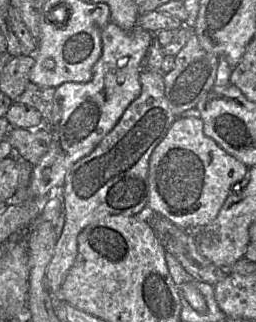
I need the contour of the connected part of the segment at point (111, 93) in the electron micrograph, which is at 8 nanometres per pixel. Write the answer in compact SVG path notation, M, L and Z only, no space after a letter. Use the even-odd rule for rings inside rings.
M110 21L102 30L101 40L102 52L93 66L92 79L86 83L66 82L56 87L51 119L46 126L51 134L51 142L47 152L38 164L33 166L32 171L30 186L34 200L42 202L49 197L49 192L53 187L62 187L65 175L72 165L94 150L114 128L130 103L140 95L140 63L153 40L153 33L139 28L126 31Z

